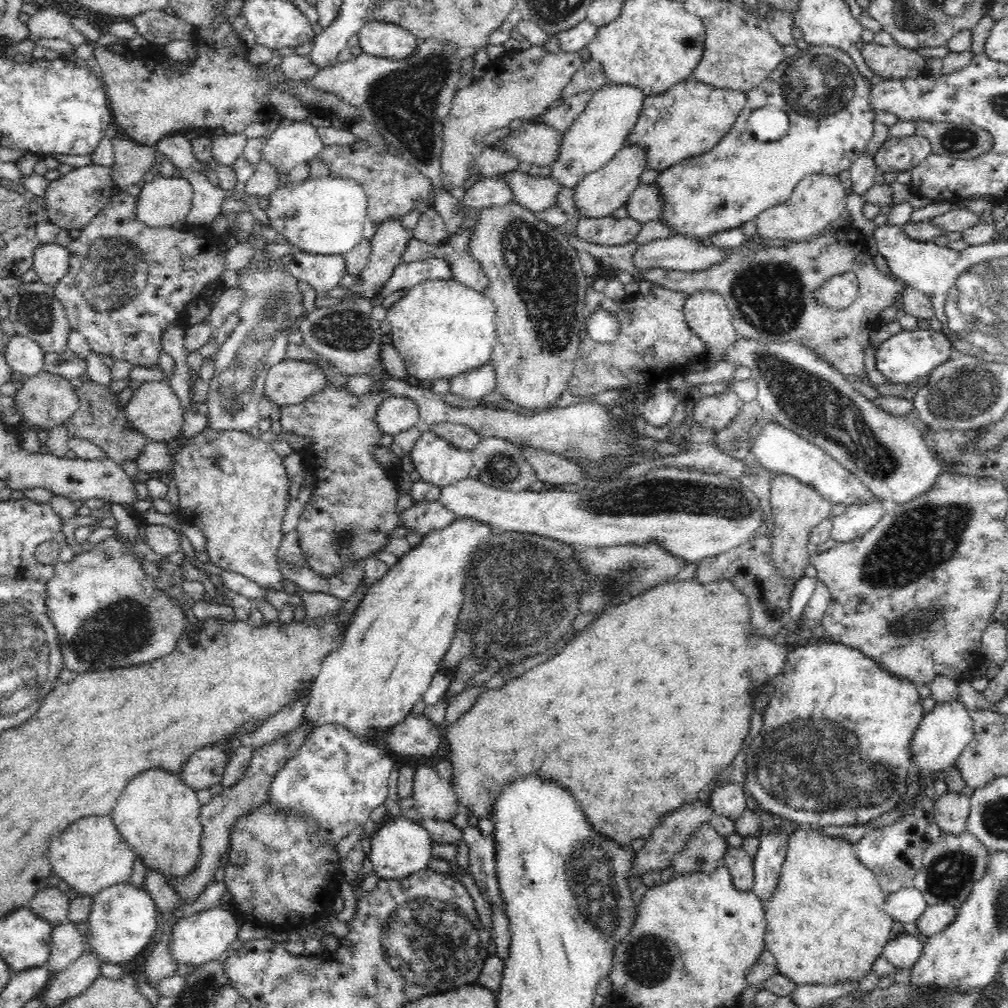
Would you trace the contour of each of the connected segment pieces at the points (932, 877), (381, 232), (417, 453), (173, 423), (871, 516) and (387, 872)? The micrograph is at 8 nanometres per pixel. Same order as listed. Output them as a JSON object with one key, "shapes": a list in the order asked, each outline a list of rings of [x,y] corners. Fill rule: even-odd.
{"shapes":[[[[967,830],[959,835],[942,832],[940,838],[926,848],[922,868],[918,870],[913,886],[924,895],[927,905],[949,905],[958,910],[968,900],[974,884],[986,874],[988,856],[988,848]]],[[[389,219],[377,226],[378,230],[371,239],[371,255],[368,264],[359,272],[359,281],[356,286],[356,296],[368,298],[375,302],[378,292],[382,290],[392,276],[394,268],[402,263],[402,254],[408,246],[412,234],[403,228],[401,221]]],[[[432,430],[421,433],[421,438],[410,453],[421,480],[440,488],[468,478],[473,468],[471,452],[459,450],[453,444],[434,435]]],[[[150,381],[134,390],[125,406],[126,419],[148,441],[173,441],[182,434],[185,410],[171,384],[166,381]]],[[[878,498],[866,504],[846,506],[843,514],[832,519],[831,538],[838,543],[846,543],[864,536],[880,522],[889,506]]],[[[401,814],[394,820],[380,818],[381,824],[370,842],[371,851],[369,859],[373,866],[373,872],[384,880],[400,880],[414,872],[424,870],[428,862],[433,858],[431,850],[433,840],[430,833],[421,825],[420,821],[414,822],[406,819]]]]}

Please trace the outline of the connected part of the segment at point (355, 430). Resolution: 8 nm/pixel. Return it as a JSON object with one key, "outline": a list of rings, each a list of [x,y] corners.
{"outline":[[[328,386],[309,396],[304,402],[279,405],[283,430],[312,439],[313,443],[312,446],[299,451],[305,465],[316,477],[316,487],[310,501],[304,504],[297,531],[300,548],[304,551],[307,564],[313,572],[321,576],[338,576],[346,566],[379,552],[388,543],[388,534],[396,530],[398,524],[407,529],[407,534],[415,532],[422,537],[434,530],[442,530],[456,520],[456,515],[444,509],[444,505],[440,502],[424,502],[422,504],[424,508],[408,508],[402,513],[396,513],[400,491],[396,479],[398,472],[394,469],[380,468],[373,458],[375,447],[382,447],[380,440],[383,435],[376,425],[375,416],[380,403],[389,396],[385,390],[355,396],[345,386],[343,388]]]}

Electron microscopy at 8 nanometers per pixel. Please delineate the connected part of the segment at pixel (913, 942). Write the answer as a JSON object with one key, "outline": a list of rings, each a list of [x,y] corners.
{"outline":[[[902,933],[886,944],[882,956],[896,969],[908,969],[908,971],[911,971],[922,952],[922,942],[918,942],[914,935]]]}

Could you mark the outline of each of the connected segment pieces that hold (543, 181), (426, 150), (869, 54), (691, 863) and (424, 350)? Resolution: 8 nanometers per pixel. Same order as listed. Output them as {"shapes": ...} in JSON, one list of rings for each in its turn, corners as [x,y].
{"shapes":[[[[516,169],[505,173],[502,179],[510,187],[514,201],[539,215],[556,205],[556,196],[562,188],[552,177],[534,177]]],[[[428,38],[420,40],[418,50],[408,58],[390,60],[362,52],[347,61],[323,68],[310,82],[312,89],[336,95],[355,106],[362,118],[374,125],[382,136],[383,143],[393,144],[398,148],[400,156],[431,180],[433,189],[437,191],[432,199],[432,206],[444,220],[448,236],[458,231],[466,217],[481,213],[481,210],[465,212],[458,207],[442,185],[442,122],[449,115],[452,100],[457,94],[461,64],[456,46]]],[[[874,41],[865,43],[862,56],[876,77],[886,80],[917,78],[926,74],[929,62],[917,51],[898,44],[884,46]]],[[[709,822],[702,823],[672,862],[674,876],[691,872],[711,873],[723,866],[729,845]]],[[[426,280],[408,289],[406,295],[387,309],[386,319],[391,328],[386,339],[400,352],[409,376],[415,376],[418,381],[451,379],[490,362],[496,338],[495,312],[496,307],[488,295],[457,280]]]]}

